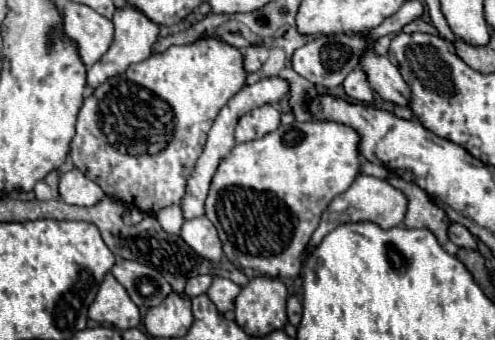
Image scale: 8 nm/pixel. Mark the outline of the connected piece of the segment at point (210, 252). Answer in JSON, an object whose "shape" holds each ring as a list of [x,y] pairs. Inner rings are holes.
{"shape":[[[205,216],[187,220],[183,224],[181,238],[205,260],[219,262],[223,258],[223,250],[221,250],[221,242],[217,238],[217,230],[213,228],[213,224]]]}

